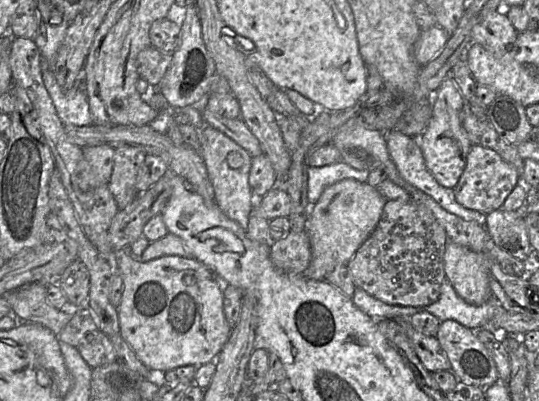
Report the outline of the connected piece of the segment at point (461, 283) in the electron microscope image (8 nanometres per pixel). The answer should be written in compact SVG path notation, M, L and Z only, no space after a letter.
M492 238L486 243L484 251L481 252L471 250L448 239L444 253L444 271L447 279L460 297L468 303L480 305L492 295L489 281L489 269L491 265L494 262L500 263L504 260L510 262L514 275L523 275L523 261L513 257L507 251L497 246Z

